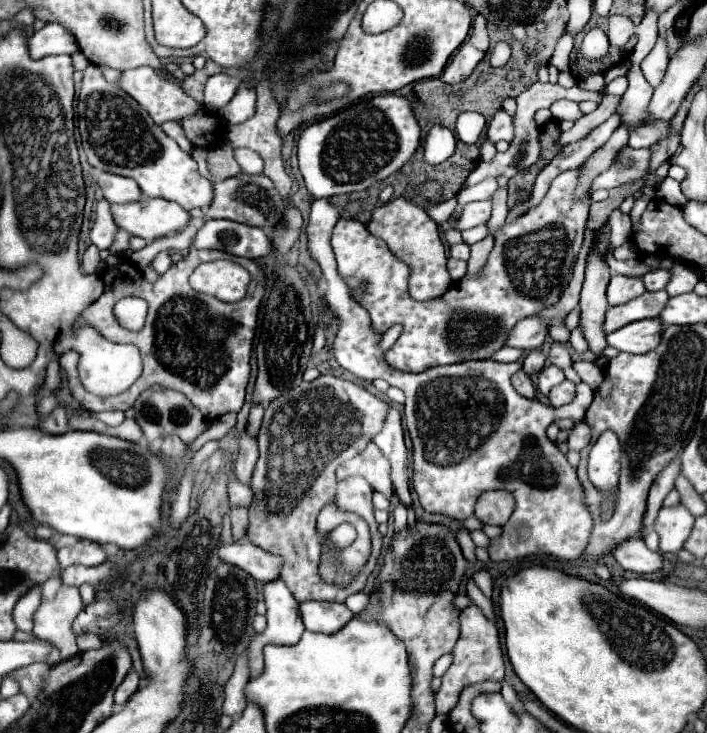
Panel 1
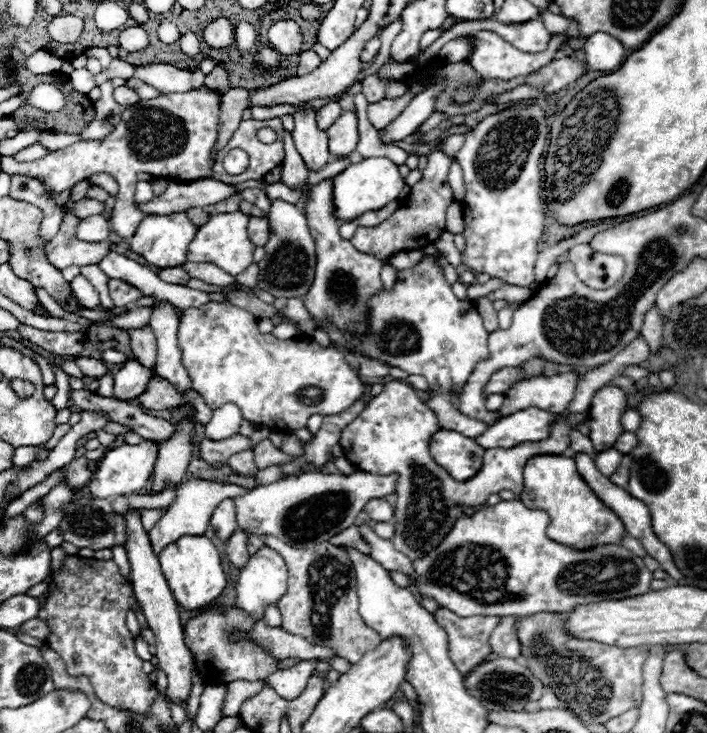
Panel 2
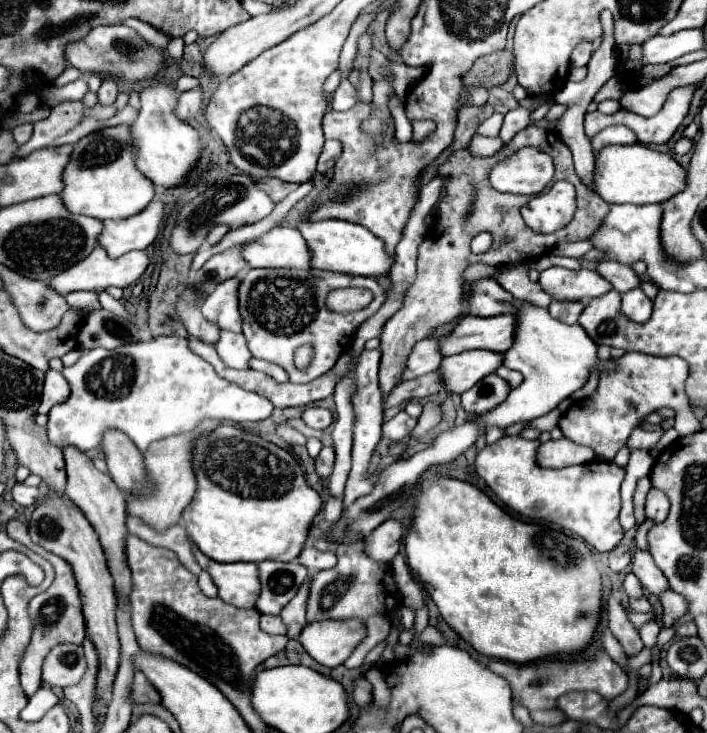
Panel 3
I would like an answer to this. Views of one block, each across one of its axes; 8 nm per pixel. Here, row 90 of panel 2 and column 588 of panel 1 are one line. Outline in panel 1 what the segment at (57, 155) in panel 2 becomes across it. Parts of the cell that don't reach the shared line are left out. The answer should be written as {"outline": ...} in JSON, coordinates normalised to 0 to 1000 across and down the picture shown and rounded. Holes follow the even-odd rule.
{"outline":[[[883,199],[880,207],[883,207],[883,216],[868,216],[866,226],[837,246],[837,254],[826,270],[815,270],[815,265],[812,265],[812,259],[818,254],[820,232],[815,229],[815,232],[801,232],[798,237],[792,237],[786,243],[786,256],[775,259],[764,281],[758,281],[755,286],[736,295],[727,306],[713,306],[710,314],[704,314],[704,319],[699,325],[699,341],[693,344],[690,360],[676,379],[656,377],[651,385],[642,385],[639,393],[625,407],[605,409],[605,412],[586,412],[580,407],[577,363],[569,355],[557,352],[557,347],[549,341],[549,336],[537,325],[526,322],[518,314],[518,308],[506,300],[481,300],[470,317],[470,338],[475,347],[478,368],[487,377],[489,387],[501,398],[509,387],[521,385],[521,393],[518,393],[509,415],[521,423],[529,450],[543,456],[557,442],[571,445],[569,458],[546,480],[546,494],[554,502],[569,505],[569,508],[600,508],[611,499],[625,499],[625,497],[645,497],[645,494],[659,494],[659,491],[687,491],[696,480],[702,480],[713,472],[719,453],[727,447],[727,442],[733,437],[738,437],[744,431],[755,431],[758,426],[784,417],[809,377],[809,363],[815,357],[809,333],[815,327],[815,317],[829,311],[837,262],[846,256],[871,256],[885,248],[917,240],[917,221],[919,221],[917,202],[897,205],[891,199]]]}

